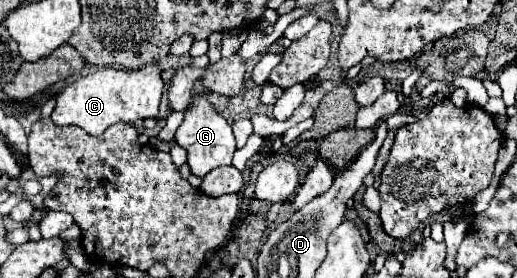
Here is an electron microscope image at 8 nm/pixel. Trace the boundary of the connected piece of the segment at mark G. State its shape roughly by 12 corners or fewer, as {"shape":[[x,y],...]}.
{"shape":[[193,96],[175,142],[191,174],[229,166],[237,148],[227,120]]}

